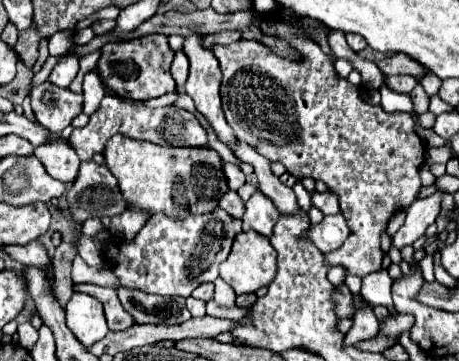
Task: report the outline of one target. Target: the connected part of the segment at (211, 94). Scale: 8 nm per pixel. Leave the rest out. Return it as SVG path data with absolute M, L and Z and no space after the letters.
M191 33L189 37L185 37L185 45L183 45L183 51L185 55L189 57L189 63L191 63L191 71L189 71L189 79L185 83L185 91L187 95L193 97L195 101L195 107L197 111L201 111L211 127L215 129L215 133L219 135L219 139L225 143L225 145L231 145L235 141L233 137L233 131L229 129L225 117L223 117L223 111L221 111L221 97L219 97L219 85L221 85L221 67L217 65L217 57L213 57L213 51L203 47L203 39L205 35L201 33Z

